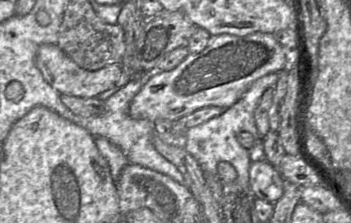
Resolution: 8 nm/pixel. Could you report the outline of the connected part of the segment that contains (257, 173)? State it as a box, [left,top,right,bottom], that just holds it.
[250,160,286,203]

